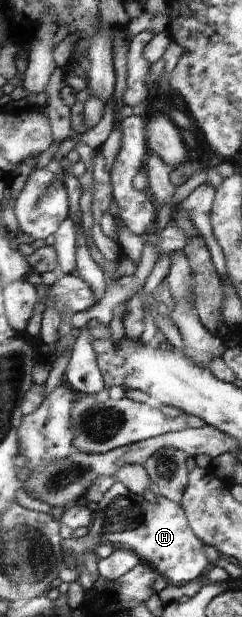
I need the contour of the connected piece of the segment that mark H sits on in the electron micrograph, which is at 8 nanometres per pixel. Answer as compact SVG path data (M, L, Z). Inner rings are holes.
M117 482L98 503L86 538L86 548L94 552L98 546L108 544L114 548L132 550L140 562L146 562L158 570L158 576L166 585L186 585L200 578L208 566L204 556L204 542L194 536L185 510L178 503L165 497L156 498L158 504L150 504L142 494L134 494Z

